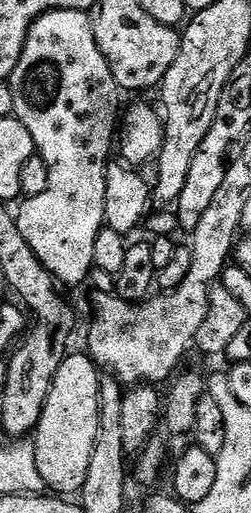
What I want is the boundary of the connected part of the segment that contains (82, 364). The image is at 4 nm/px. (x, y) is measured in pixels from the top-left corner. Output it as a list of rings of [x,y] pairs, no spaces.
[[[86,353],[80,355],[64,354],[61,365],[57,369],[57,377],[53,377],[53,385],[49,389],[47,404],[33,432],[37,470],[41,473],[41,481],[48,492],[59,497],[71,497],[82,492],[85,477],[89,474],[89,461],[93,457],[93,445],[97,441],[97,425],[99,424],[99,380],[100,368],[94,359]]]

